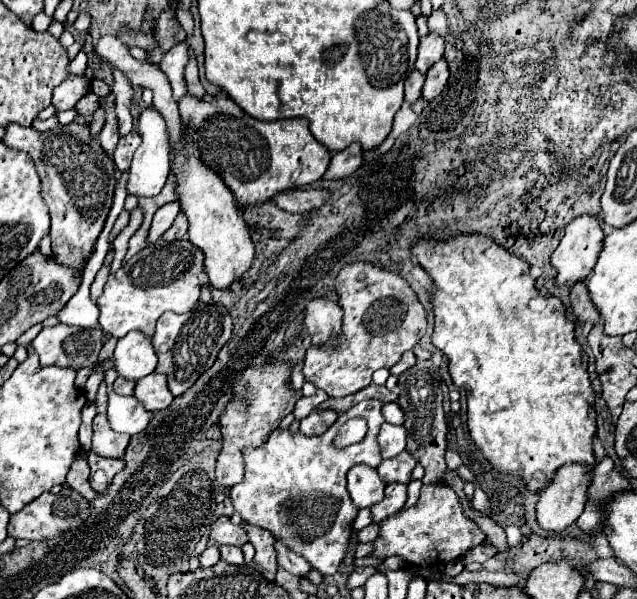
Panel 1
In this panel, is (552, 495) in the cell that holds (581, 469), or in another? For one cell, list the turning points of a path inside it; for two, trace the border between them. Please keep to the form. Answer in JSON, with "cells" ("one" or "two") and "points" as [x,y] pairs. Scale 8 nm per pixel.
{"cells":"one","points":[[565,482]]}

